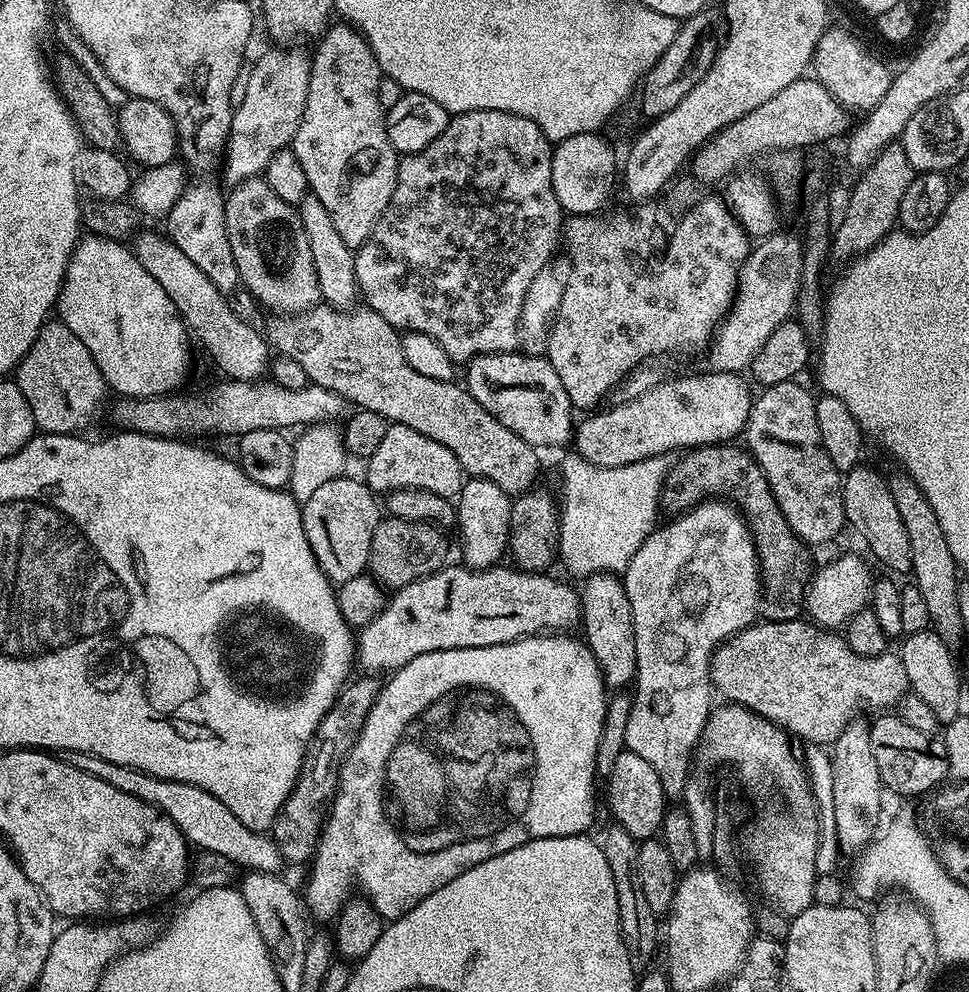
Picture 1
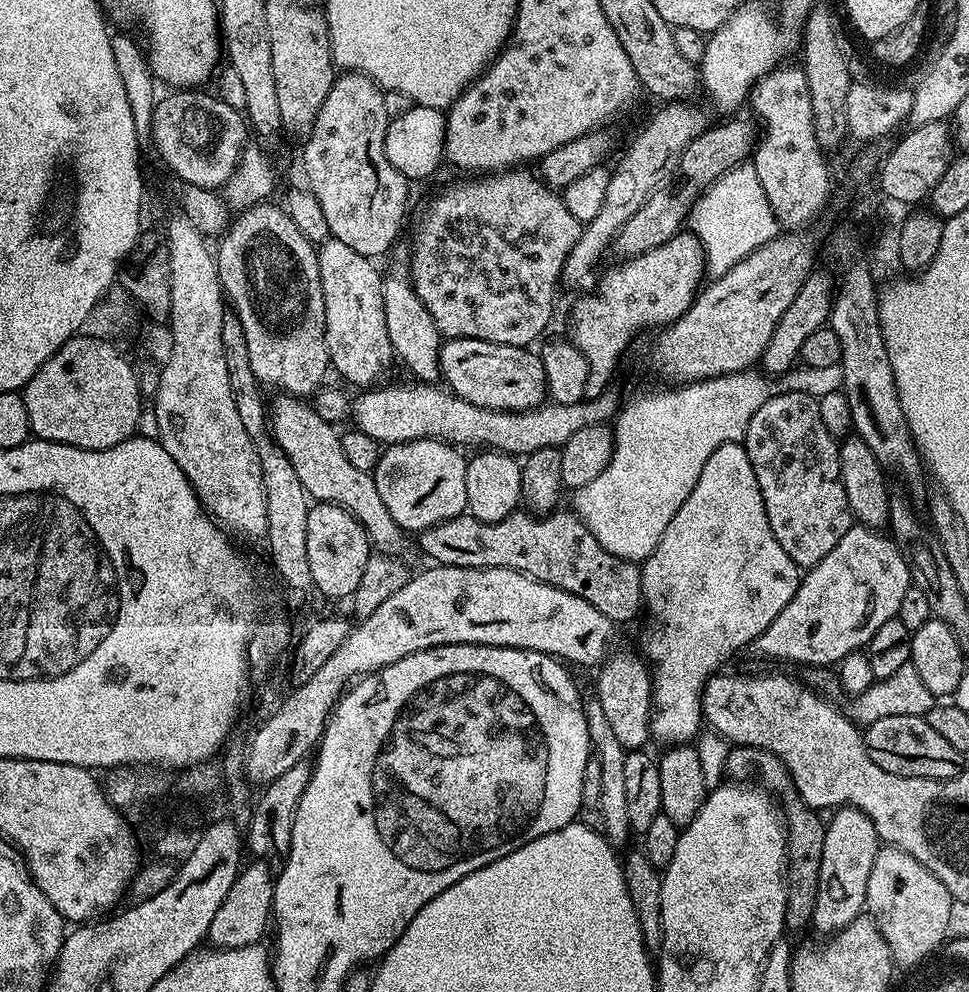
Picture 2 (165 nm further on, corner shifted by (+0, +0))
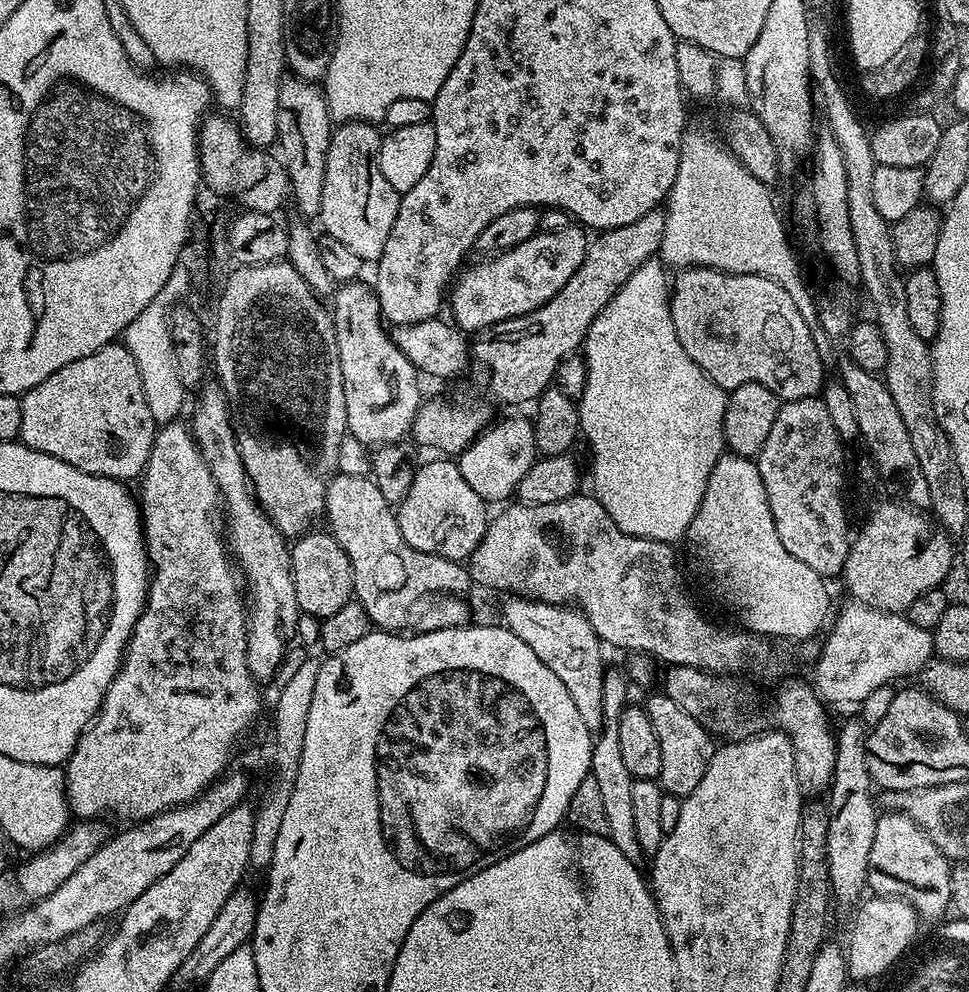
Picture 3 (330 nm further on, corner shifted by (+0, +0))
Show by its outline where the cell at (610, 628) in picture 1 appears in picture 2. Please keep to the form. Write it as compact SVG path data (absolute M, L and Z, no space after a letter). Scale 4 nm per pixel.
M613 653L603 664L599 665L598 673L600 677L596 680L596 692L594 698L602 706L602 714L606 714L606 722L609 723L618 742L626 750L640 750L645 747L644 743L649 743L650 733L648 722L652 714L652 676L649 667L645 666L632 654Z

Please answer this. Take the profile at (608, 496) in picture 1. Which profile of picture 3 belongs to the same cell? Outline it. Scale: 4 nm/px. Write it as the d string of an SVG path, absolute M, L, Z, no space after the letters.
M653 258L638 266L630 278L606 302L606 306L594 318L594 322L588 331L588 337L584 339L582 353L584 360L588 363L588 377L584 380L584 393L578 396L578 407L580 409L580 430L583 439L588 439L588 444L592 447L592 488L600 505L610 514L616 525L626 534L646 538L647 540L666 540L676 542L679 536L683 537L687 533L690 522L694 514L698 514L698 506L702 502L702 494L706 494L706 482L712 473L712 467L720 459L725 451L724 443L724 415L728 405L728 397L724 389L713 382L706 373L703 372L687 356L682 344L675 336L674 320L671 318L670 297L670 276L667 276L665 265L659 259Z

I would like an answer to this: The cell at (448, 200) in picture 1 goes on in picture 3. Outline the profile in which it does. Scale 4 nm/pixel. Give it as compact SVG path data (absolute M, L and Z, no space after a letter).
M569 226L556 232L540 230L510 250L481 259L484 261L474 265L469 272L461 271L460 281L458 276L450 288L451 319L455 327L465 334L475 334L503 320L519 320L550 302L550 298L574 278L574 270L582 266L590 243L589 237L584 235L585 229L580 226Z

